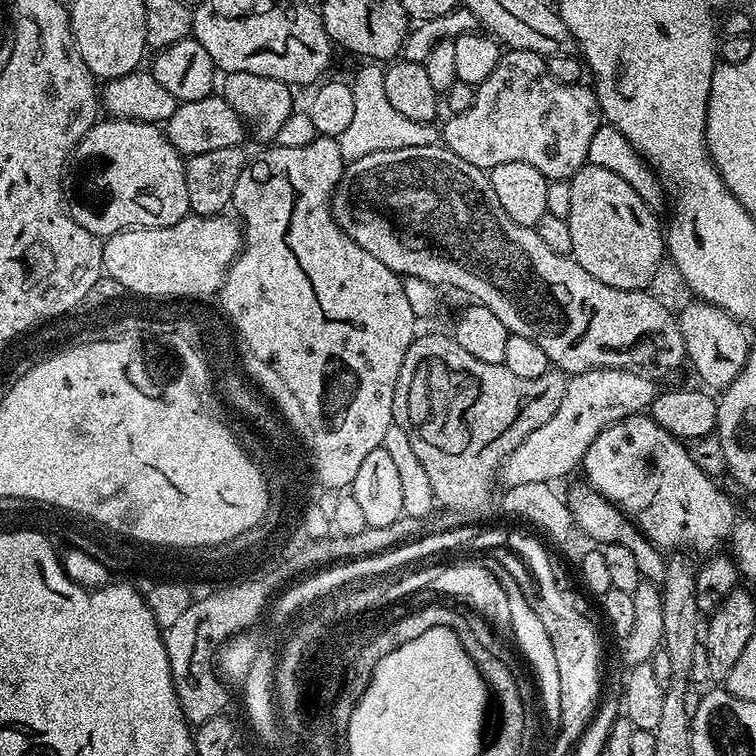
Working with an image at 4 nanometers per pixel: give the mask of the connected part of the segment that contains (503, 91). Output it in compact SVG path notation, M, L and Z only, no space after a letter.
M508 50L500 57L500 65L490 74L490 78L486 78L475 89L476 100L472 104L470 110L466 112L457 112L449 115L448 121L445 122L444 128L442 124L442 140L443 143L454 154L458 154L458 158L466 158L466 162L470 162L474 166L491 170L494 166L498 166L502 162L510 162L511 160L526 160L529 162L539 161L539 156L544 152L544 132L552 132L552 172L550 176L552 180L571 181L572 176L580 168L588 163L588 151L590 150L590 141L593 140L594 134L599 130L602 123L602 113L600 111L600 103L596 97L595 91L591 87L584 88L583 83L578 84L560 84L554 78L554 74L548 72L548 61L543 56L534 54L533 52L518 52Z

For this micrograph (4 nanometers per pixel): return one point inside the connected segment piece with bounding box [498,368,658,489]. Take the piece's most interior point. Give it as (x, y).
(595, 400)

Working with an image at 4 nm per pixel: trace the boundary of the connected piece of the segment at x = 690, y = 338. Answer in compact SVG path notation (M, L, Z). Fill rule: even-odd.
M699 298L691 302L693 304L686 305L684 313L678 316L687 363L690 368L692 364L693 370L700 375L701 385L712 390L723 390L742 374L746 366L750 341L744 333L745 325L717 304L709 304Z

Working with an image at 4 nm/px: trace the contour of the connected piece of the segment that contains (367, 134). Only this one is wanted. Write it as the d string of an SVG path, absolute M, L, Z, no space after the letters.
M368 62L363 66L365 68L358 69L356 77L350 80L354 90L354 118L338 138L345 162L366 158L366 154L375 152L393 152L406 146L430 146L437 143L438 128L435 123L414 122L390 106L390 98L386 98L384 68L376 62Z

